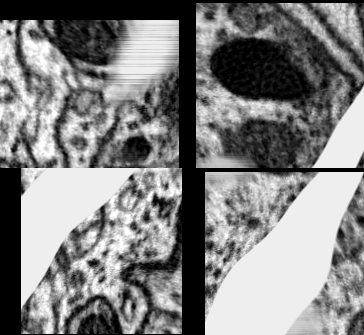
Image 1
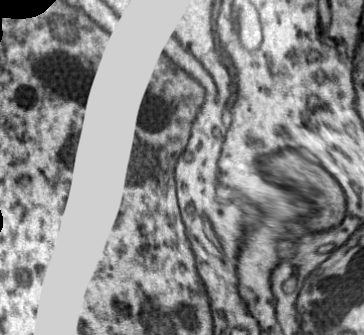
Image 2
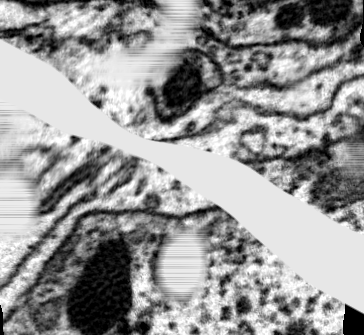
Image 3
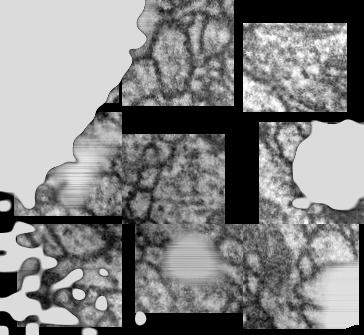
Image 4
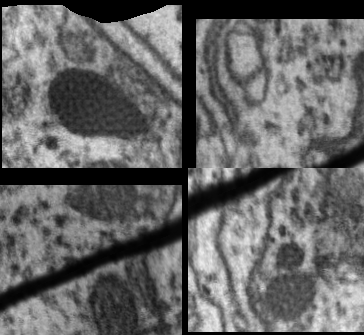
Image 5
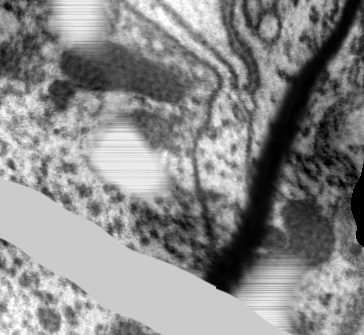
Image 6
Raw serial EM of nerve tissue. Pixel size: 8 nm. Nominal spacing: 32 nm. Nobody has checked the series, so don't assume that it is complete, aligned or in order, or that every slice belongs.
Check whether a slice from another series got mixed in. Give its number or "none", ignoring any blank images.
4

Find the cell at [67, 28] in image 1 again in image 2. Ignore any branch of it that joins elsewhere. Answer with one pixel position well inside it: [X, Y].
[311, 180]

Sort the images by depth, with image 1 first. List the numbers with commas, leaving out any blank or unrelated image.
1, 5, 3, 6, 2

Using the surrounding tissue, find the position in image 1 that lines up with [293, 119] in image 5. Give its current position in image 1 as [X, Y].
[118, 255]

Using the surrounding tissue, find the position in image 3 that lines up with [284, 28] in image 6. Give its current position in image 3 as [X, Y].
[33, 140]

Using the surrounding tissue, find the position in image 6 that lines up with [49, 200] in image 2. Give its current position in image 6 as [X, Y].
[94, 185]

